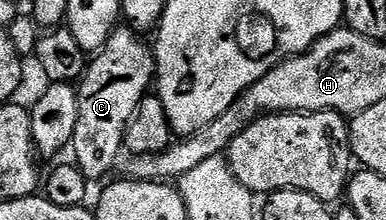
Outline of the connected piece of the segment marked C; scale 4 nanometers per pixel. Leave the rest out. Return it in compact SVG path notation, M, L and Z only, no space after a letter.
M118 26L113 29L113 32L107 38L105 45L101 47L101 51L96 53L88 61L87 67L85 69L84 76L81 77L79 81L79 87L77 88L77 97L79 98L79 122L75 122L75 134L73 135L73 142L71 145L71 153L73 152L72 159L75 161L78 168L81 169L81 172L84 174L86 180L90 182L96 182L96 180L104 181L109 171L117 164L117 159L120 158L121 152L123 156L123 149L125 148L125 131L127 126L131 122L131 118L135 114L135 110L139 106L139 102L147 93L150 91L151 85L154 83L156 74L157 74L157 57L155 55L154 49L151 47L150 41L149 44L142 33L128 27L128 26Z

